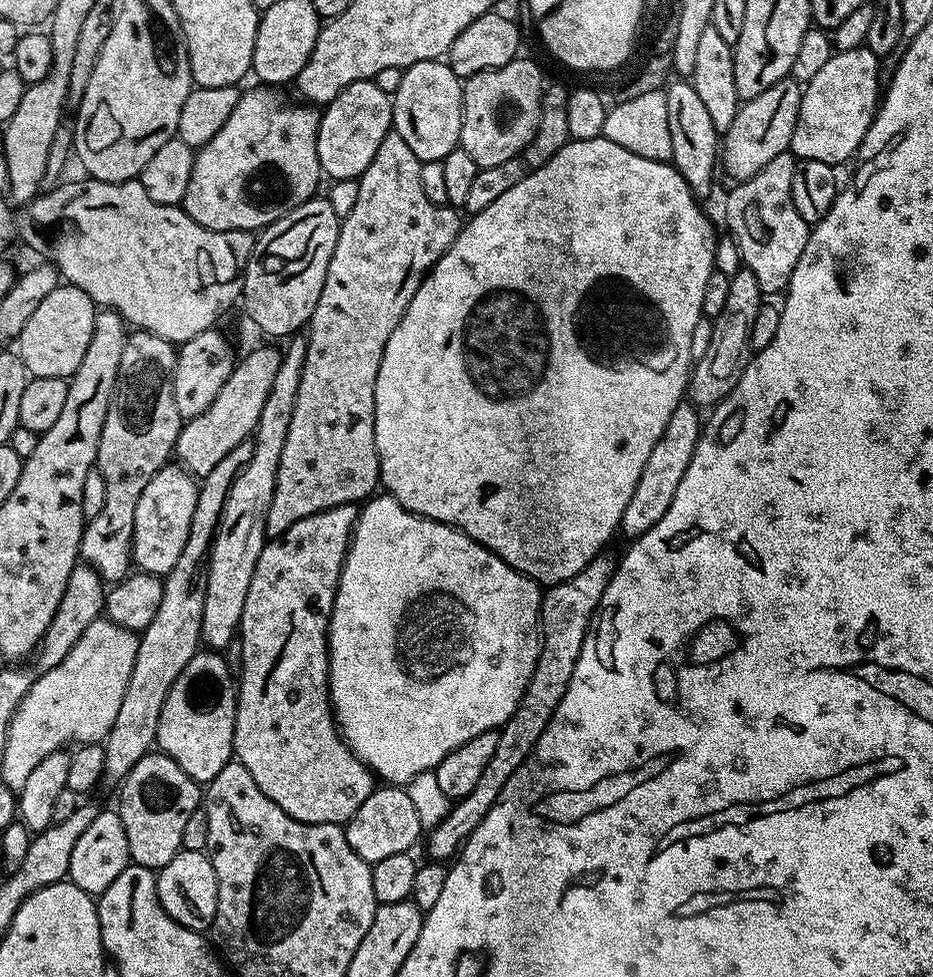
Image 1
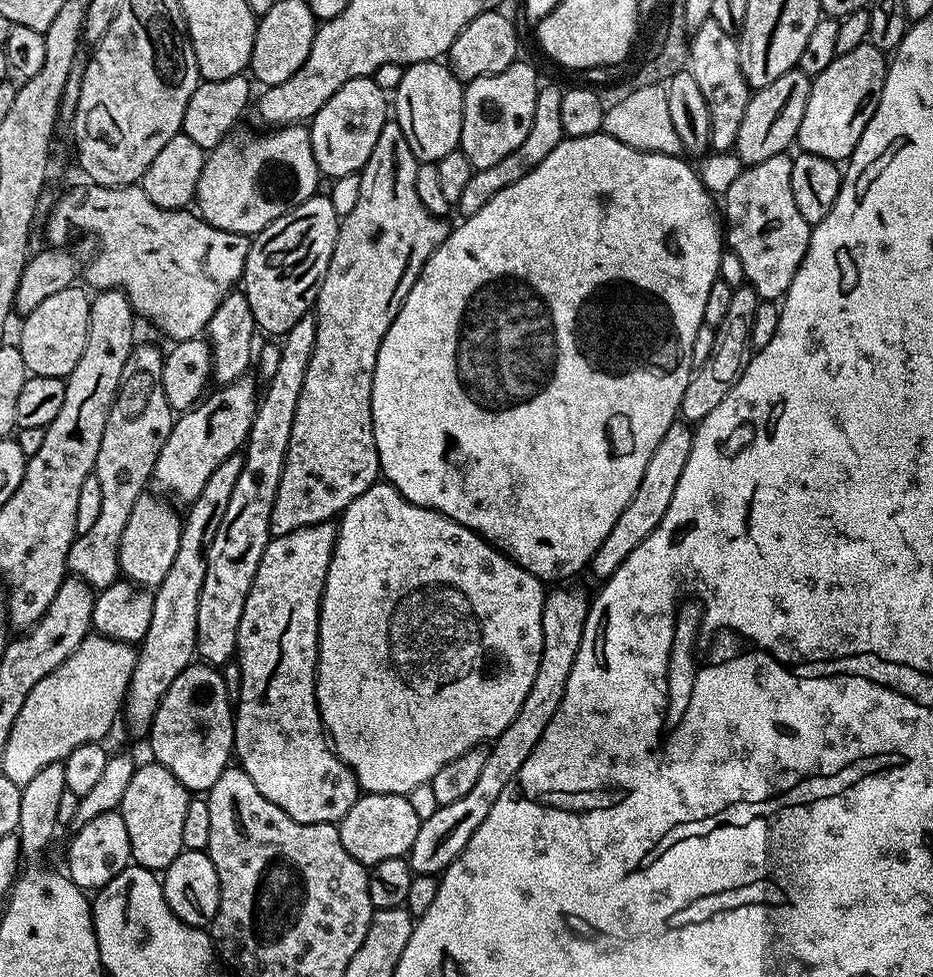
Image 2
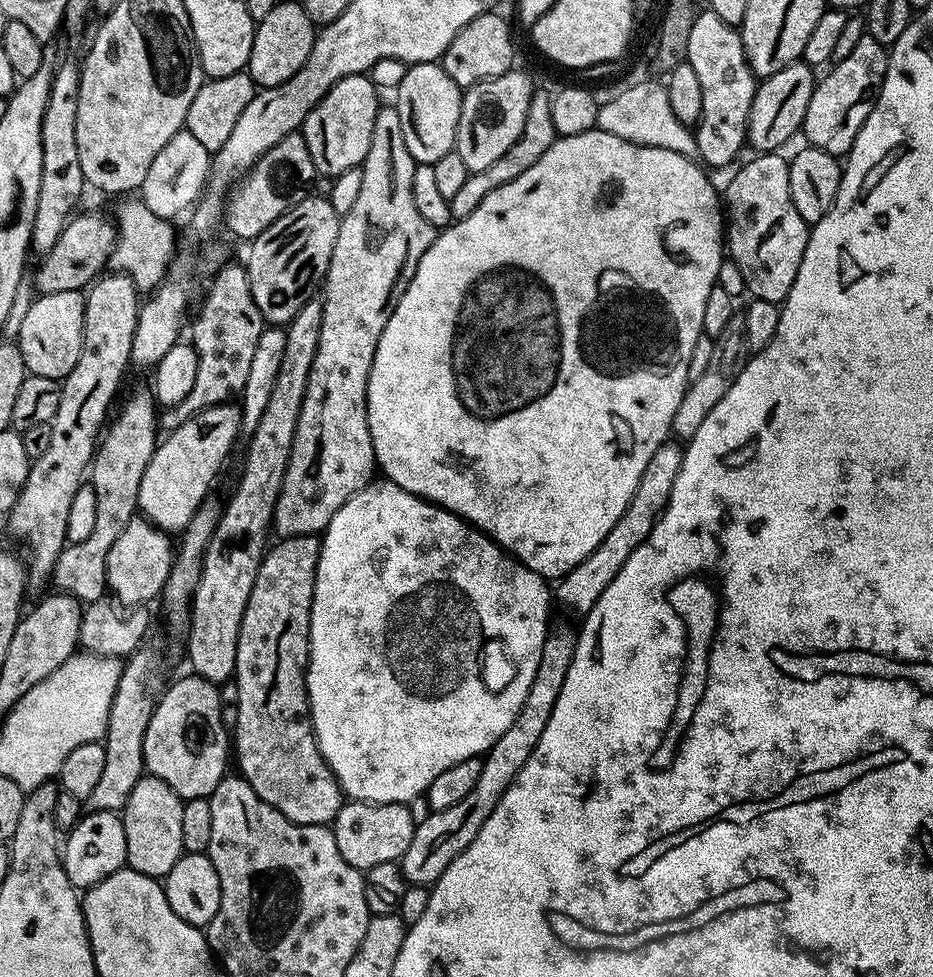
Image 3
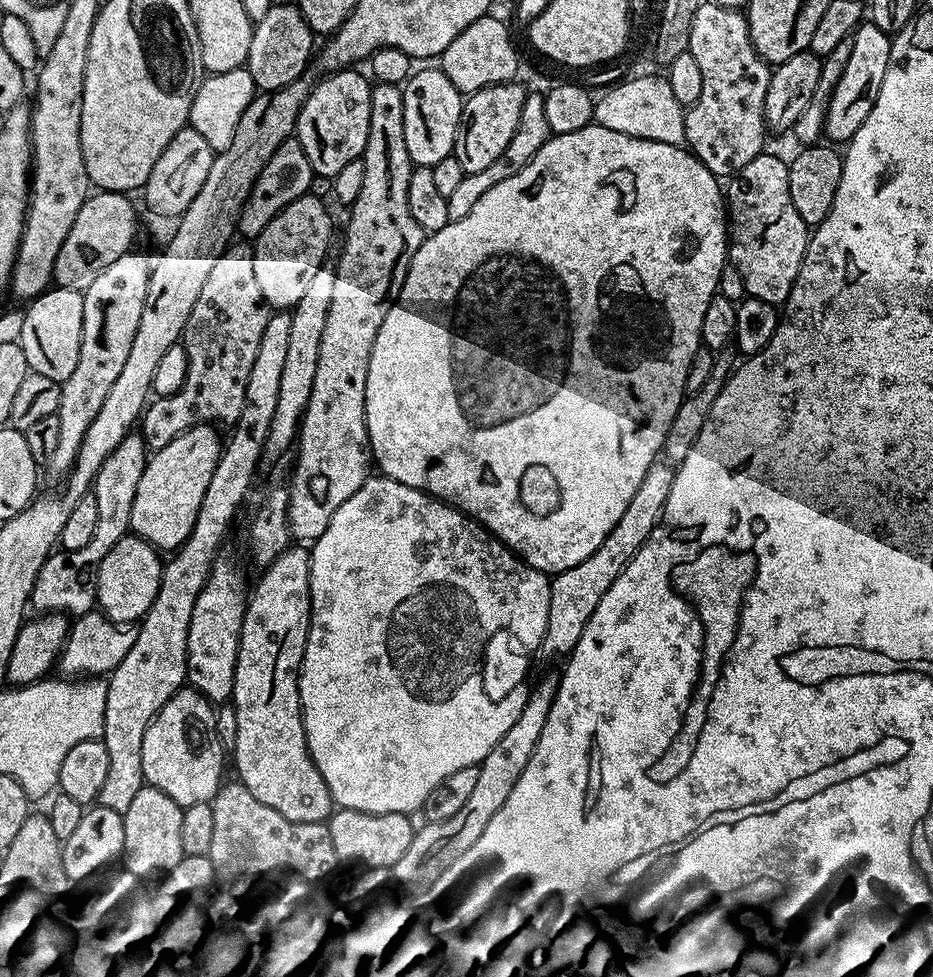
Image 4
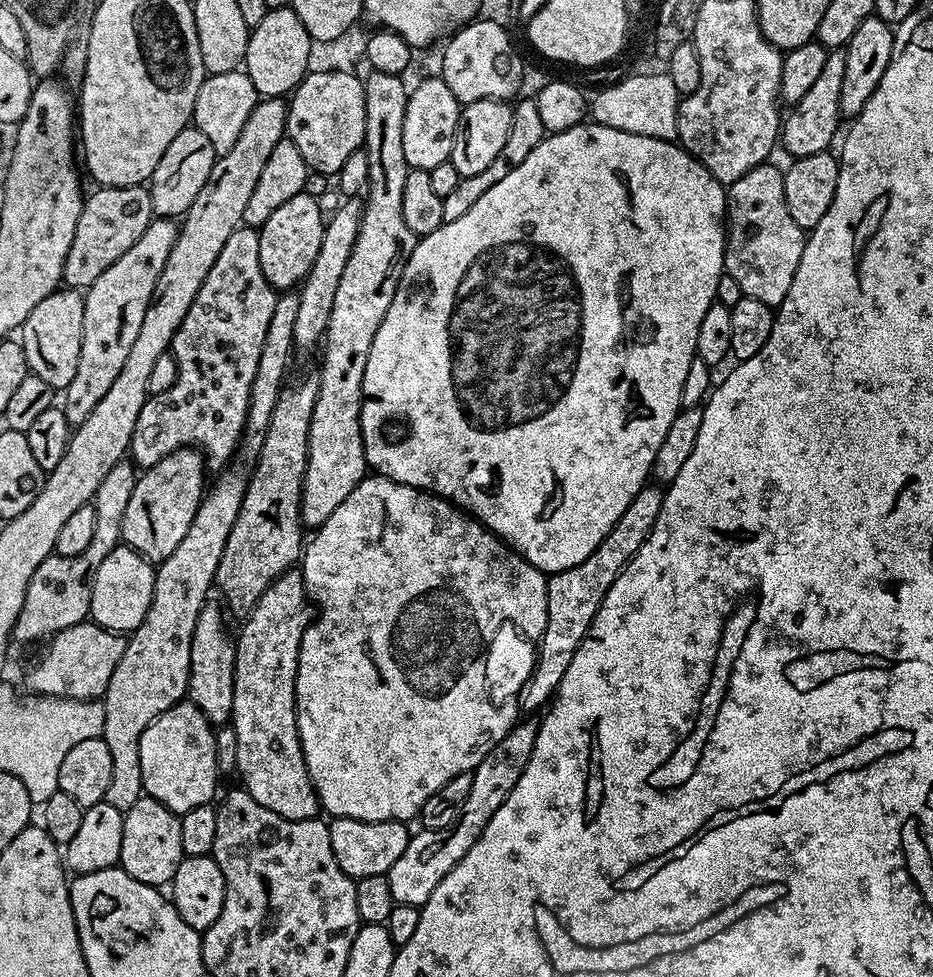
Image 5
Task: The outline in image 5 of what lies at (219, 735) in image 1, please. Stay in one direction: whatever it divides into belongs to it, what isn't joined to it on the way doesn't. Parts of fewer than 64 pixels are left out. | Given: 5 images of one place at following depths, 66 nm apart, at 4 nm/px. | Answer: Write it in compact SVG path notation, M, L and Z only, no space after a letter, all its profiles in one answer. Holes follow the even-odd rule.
M190 702L170 706L155 722L146 726L140 739L144 795L162 802L172 812L183 814L194 806L212 804L218 771L215 764L214 726Z

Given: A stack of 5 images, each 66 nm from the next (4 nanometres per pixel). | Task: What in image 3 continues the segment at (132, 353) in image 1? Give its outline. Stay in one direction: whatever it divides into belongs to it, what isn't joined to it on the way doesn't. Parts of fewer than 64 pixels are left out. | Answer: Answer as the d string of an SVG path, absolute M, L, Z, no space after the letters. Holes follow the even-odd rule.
M151 387L134 389L129 394L128 401L121 406L120 413L115 416L116 413L111 417L90 465L90 482L94 486L94 498L98 502L94 531L83 542L65 543L52 567L51 583L56 584L55 587L59 591L66 593L67 596L73 596L84 606L105 599L108 592L106 554L110 554L110 546L114 546L114 541L120 537L122 530L126 530L126 522L130 522L132 517L137 515L138 486L142 486L142 474L146 474L146 466L150 466L150 458L158 443L158 405Z

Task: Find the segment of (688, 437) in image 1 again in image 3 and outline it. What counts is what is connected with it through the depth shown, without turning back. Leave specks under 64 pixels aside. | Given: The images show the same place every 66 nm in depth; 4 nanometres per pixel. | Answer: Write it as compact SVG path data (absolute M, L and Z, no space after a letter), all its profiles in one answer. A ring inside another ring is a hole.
M665 442L658 446L658 450L654 450L654 458L650 458L646 470L642 470L638 490L634 490L634 498L630 498L630 506L626 506L622 518L614 522L614 530L610 530L610 534L606 534L600 545L583 562L574 566L574 570L559 577L554 588L555 603L557 600L562 607L579 614L586 614L596 605L598 598L602 598L602 590L614 582L618 570L626 566L626 558L630 558L630 554L634 554L634 550L646 542L650 530L654 530L660 515L668 507L668 499L674 490L674 478L678 478L678 470L682 470L683 457L684 448L676 442Z

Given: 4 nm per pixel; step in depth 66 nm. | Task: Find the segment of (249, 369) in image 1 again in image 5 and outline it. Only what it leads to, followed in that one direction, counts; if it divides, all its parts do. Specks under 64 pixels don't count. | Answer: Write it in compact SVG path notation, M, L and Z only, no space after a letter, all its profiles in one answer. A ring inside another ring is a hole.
M191 447L174 450L174 454L166 454L166 458L162 458L162 462L158 462L154 467L143 469L136 477L134 494L130 494L130 502L126 505L126 514L122 518L121 541L123 541L127 547L134 549L138 554L142 554L142 558L152 561L153 565L158 566L166 558L170 558L170 554L174 554L174 549L178 547L178 542L182 542L182 538L186 538L186 530L190 530L190 522L194 522L194 514L198 510L200 501L204 498L204 493L206 491L206 480L204 484L204 464L206 465L204 453Z

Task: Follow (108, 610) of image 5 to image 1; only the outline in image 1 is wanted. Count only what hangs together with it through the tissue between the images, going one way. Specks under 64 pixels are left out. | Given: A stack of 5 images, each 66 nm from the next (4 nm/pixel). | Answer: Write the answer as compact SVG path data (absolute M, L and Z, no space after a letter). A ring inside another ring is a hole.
M179 466L162 467L158 474L154 474L154 478L150 478L150 482L146 482L146 490L142 490L142 498L138 498L138 510L134 510L132 563L139 571L163 578L170 570L174 570L174 562L178 562L183 548L186 547L186 538L190 538L190 522L194 522L199 493L197 477Z

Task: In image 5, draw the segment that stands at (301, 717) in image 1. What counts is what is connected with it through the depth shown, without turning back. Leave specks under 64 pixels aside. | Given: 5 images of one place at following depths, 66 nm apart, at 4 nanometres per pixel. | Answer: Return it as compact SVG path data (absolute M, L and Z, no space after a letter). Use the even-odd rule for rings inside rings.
M289 570L283 572L266 590L266 594L262 594L262 598L258 598L258 602L254 605L252 611L247 613L245 620L248 621L241 626L240 636L238 632L238 635L235 637L236 673L234 674L234 710L232 711L230 721L232 727L237 732L238 740L237 766L235 771L244 779L244 784L242 784L243 791L249 792L254 798L254 802L262 802L262 806L266 806L266 810L274 810L274 814L278 814L287 820L310 820L321 811L321 806L319 798L316 797L316 787L312 785L312 779L308 773L304 752L300 748L300 735L298 734L298 722L296 721L296 671L298 670L298 654L300 653L302 634L308 629L310 623L310 601L308 599L308 591L304 585L303 571Z

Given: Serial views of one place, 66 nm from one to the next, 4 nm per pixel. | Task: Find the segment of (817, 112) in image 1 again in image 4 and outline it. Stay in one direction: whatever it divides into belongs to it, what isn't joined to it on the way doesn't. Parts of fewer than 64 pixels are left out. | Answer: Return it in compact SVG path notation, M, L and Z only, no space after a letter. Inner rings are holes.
M871 22L861 23L852 37L854 50L850 50L846 70L842 70L842 78L838 78L838 86L834 86L830 94L824 119L824 136L841 142L847 142L854 134L858 134L858 126L862 126L862 122L866 122L866 114L874 110L878 90L882 90L882 78L886 78L886 66L890 62L893 41L889 33L878 30L878 26Z

